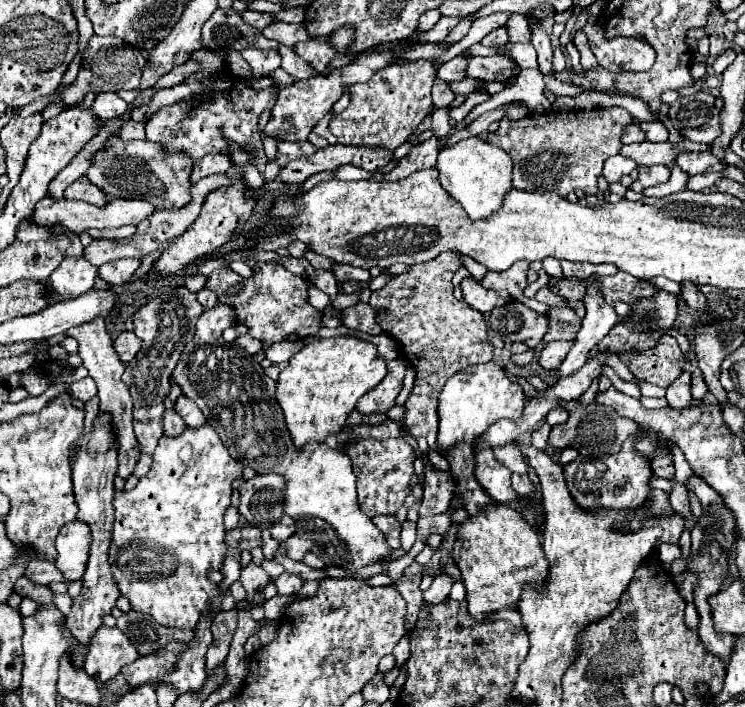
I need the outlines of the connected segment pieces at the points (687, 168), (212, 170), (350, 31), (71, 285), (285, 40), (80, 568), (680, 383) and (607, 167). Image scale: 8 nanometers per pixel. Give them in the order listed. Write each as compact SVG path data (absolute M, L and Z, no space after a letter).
M682 152L676 156L676 164L688 174L702 174L702 172L720 172L726 168L722 160L718 160L712 152Z
M210 152L210 154L206 154L204 158L200 158L200 160L194 162L190 182L196 184L196 182L198 182L200 178L204 178L204 176L210 176L210 174L224 174L230 166L232 166L230 156L224 156L222 152Z
M346 24L344 28L340 28L340 32L328 36L328 44L332 44L332 48L336 48L336 52L340 54L348 54L348 44L352 44L352 36L354 36L354 28L352 24Z
M64 258L56 272L52 272L50 284L58 294L76 298L94 286L96 272L98 268L84 258Z
M274 22L268 28L262 30L266 38L274 38L284 46L296 46L300 40L308 40L308 32L304 24L286 24L286 22Z
M68 522L58 538L56 538L56 550L58 558L54 558L56 568L60 568L66 582L82 580L86 560L88 560L88 548L90 548L90 528L84 526L84 522Z
M682 372L672 386L666 388L666 398L670 402L672 408L682 410L682 408L690 408L692 402L692 394L690 394L690 372Z
M616 154L616 156L610 156L606 162L604 162L604 172L602 176L608 180L608 182L618 182L622 176L630 174L638 164L622 154Z

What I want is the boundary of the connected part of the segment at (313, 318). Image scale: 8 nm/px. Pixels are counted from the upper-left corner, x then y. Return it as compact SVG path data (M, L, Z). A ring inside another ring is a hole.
M256 262L252 268L254 274L250 278L242 278L232 272L230 266L222 266L208 276L206 288L216 292L218 302L232 304L236 310L236 320L248 326L248 334L258 338L262 344L276 344L292 338L308 338L316 336L322 328L322 312L308 304L308 280L288 272L280 262ZM240 286L240 292L228 296L228 288Z

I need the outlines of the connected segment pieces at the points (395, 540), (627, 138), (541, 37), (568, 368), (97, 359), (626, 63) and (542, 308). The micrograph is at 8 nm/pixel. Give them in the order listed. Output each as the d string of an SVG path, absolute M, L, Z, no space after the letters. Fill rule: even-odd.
M374 516L372 522L380 528L380 532L384 532L384 536L393 550L400 548L401 524L398 524L398 520L394 516Z
M628 124L628 128L624 128L622 132L622 144L632 144L632 142L642 142L644 132L638 128L638 124Z
M530 18L532 26L534 26L534 32L532 32L532 44L538 52L538 68L542 70L542 74L548 74L548 76L554 76L554 68L552 68L552 46L550 46L550 38L548 34L544 32L544 26Z
M590 282L588 292L584 296L586 304L586 316L582 320L582 330L578 332L572 350L568 352L564 364L556 370L556 376L570 376L578 368L582 368L588 360L588 354L594 346L600 344L600 340L610 332L612 326L618 324L618 314L610 304L606 304L602 292L600 292L600 282Z
M96 316L96 320L90 320L88 324L82 324L80 328L70 328L66 332L66 336L72 336L78 340L78 354L84 358L84 366L88 368L92 380L98 386L98 396L100 396L100 410L102 412L110 412L112 416L112 426L118 434L118 476L128 478L140 458L140 446L136 442L134 430L132 430L132 396L128 386L122 382L122 374L124 374L124 364L120 362L120 358L116 356L116 350L112 346L112 338L106 332L104 326L104 318Z
M590 20L584 32L598 64L608 72L624 72L624 70L644 72L650 70L656 60L656 52L648 42L626 36L608 38L604 34L604 24L600 20Z
M516 262L516 264L512 264L512 268L504 270L504 272L488 272L480 284L484 288L490 288L490 290L506 290L519 302L539 314L546 314L550 308L548 305L538 302L535 298L524 296L524 290L528 286L526 272L528 272L528 262Z

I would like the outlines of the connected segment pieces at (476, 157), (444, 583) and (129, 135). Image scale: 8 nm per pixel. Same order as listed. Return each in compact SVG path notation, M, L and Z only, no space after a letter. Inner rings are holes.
M466 138L452 146L444 146L438 154L436 170L440 172L442 188L462 204L472 220L488 218L494 214L504 194L512 188L512 158L498 146L488 146L480 138Z
M444 572L438 574L434 578L434 582L430 584L430 588L424 592L424 600L428 604L440 604L440 602L444 602L448 598L448 592L450 592L452 584L454 584L454 580L448 574L444 574Z
M130 120L130 122L126 122L122 128L120 128L120 136L122 136L122 140L144 140L146 138L146 134L144 134L144 124L142 122L134 122L134 120Z

